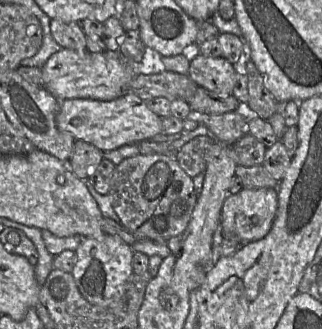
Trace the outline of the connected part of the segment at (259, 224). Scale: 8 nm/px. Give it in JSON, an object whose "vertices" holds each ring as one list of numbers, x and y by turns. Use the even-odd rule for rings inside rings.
{"vertices":[[243,188,224,200,220,227,241,243,257,241,270,231,277,208,277,188]]}

